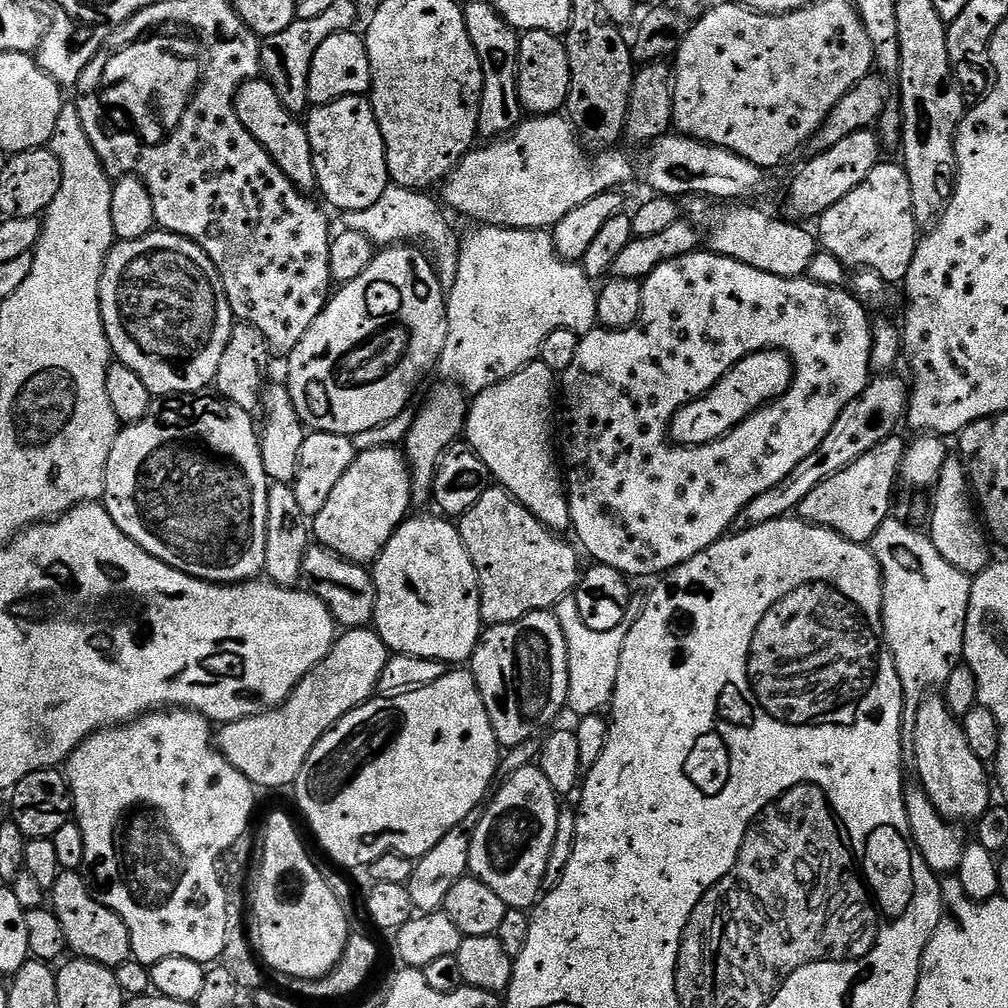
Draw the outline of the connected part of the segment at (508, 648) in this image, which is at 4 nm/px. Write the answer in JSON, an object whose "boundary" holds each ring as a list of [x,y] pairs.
{"boundary":[[[555,611],[531,612],[518,622],[494,624],[480,633],[470,671],[478,682],[482,702],[486,702],[486,714],[490,714],[501,749],[536,740],[555,725],[552,723],[559,718],[560,711],[565,711],[570,640],[566,628],[560,624],[563,624],[561,617]]]}

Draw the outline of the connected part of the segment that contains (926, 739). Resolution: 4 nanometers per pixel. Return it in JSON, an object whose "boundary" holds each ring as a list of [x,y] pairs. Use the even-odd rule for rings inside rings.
{"boundary":[[[929,694],[918,706],[918,722],[914,725],[914,763],[920,775],[919,787],[945,820],[975,822],[993,803],[992,788],[988,785],[990,772],[985,761],[970,750],[963,723],[949,710],[943,695]]]}

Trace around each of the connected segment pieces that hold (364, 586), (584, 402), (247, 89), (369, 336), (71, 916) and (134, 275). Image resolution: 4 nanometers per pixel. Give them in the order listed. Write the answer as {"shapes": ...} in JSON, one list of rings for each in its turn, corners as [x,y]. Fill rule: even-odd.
{"shapes":[[[[309,546],[302,562],[302,576],[307,587],[330,610],[341,629],[366,628],[376,614],[376,587],[371,571],[363,564],[343,560],[329,548]]],[[[697,250],[667,260],[662,266],[654,269],[650,275],[644,277],[642,283],[642,310],[640,317],[628,328],[602,328],[595,327],[591,332],[580,336],[578,351],[574,353],[574,362],[558,380],[558,392],[562,397],[562,412],[568,425],[564,428],[564,452],[562,448],[562,468],[566,473],[566,491],[568,505],[572,515],[572,528],[580,539],[579,547],[589,552],[595,563],[605,564],[614,570],[623,572],[625,577],[656,576],[667,574],[680,564],[694,558],[702,550],[716,543],[735,525],[738,514],[758,494],[766,494],[782,478],[786,478],[802,462],[802,458],[810,458],[818,446],[822,446],[822,438],[830,434],[834,422],[838,422],[838,414],[854,402],[864,392],[870,379],[870,337],[872,326],[870,323],[869,309],[852,295],[851,291],[840,288],[831,288],[828,284],[819,284],[809,278],[782,278],[774,274],[766,274],[762,270],[754,270],[754,266],[746,266],[729,256],[718,256],[711,250]],[[774,348],[786,352],[792,360],[792,370],[795,376],[788,391],[779,400],[771,403],[766,408],[759,408],[754,415],[748,416],[737,428],[732,429],[727,436],[709,444],[700,444],[697,448],[687,446],[673,446],[670,443],[670,429],[672,420],[680,408],[685,408],[692,400],[705,396],[723,376],[738,362],[742,362],[750,354],[764,352]]],[[[267,78],[247,80],[236,91],[236,113],[242,126],[246,126],[248,133],[267,150],[272,161],[282,170],[282,174],[286,174],[286,178],[290,178],[294,187],[305,194],[317,191],[314,154],[310,150],[308,129],[297,113],[286,110],[282,98],[278,98]]],[[[391,246],[377,251],[372,257],[370,266],[354,278],[354,282],[337,287],[334,295],[329,299],[328,305],[314,318],[314,326],[302,334],[302,342],[294,346],[294,350],[286,357],[288,364],[288,380],[286,387],[290,398],[294,402],[294,410],[298,418],[304,423],[305,429],[314,432],[325,432],[326,434],[342,434],[343,436],[354,437],[362,434],[363,431],[380,428],[386,422],[398,418],[409,407],[412,395],[416,392],[416,387],[424,380],[424,375],[428,371],[435,369],[440,362],[440,355],[446,346],[446,334],[448,333],[448,305],[446,303],[446,289],[439,282],[439,274],[433,261],[427,255],[419,252],[416,246]]],[[[61,871],[58,882],[54,882],[50,890],[50,907],[58,922],[62,922],[67,947],[71,951],[73,948],[77,957],[105,964],[107,968],[115,970],[120,964],[128,962],[132,955],[128,927],[118,914],[114,914],[114,910],[96,900],[89,881],[80,875],[79,871]]],[[[154,230],[146,238],[134,238],[133,240],[121,240],[113,243],[108,252],[108,257],[104,260],[104,273],[100,279],[100,313],[102,314],[104,329],[108,335],[108,346],[112,350],[113,357],[119,363],[130,366],[130,370],[134,370],[134,374],[138,374],[138,378],[142,378],[142,382],[146,382],[146,390],[150,390],[153,397],[156,398],[203,393],[207,389],[204,387],[207,384],[209,387],[216,379],[218,362],[222,362],[222,354],[226,354],[226,346],[230,342],[234,323],[230,302],[226,298],[214,262],[210,262],[208,255],[193,240],[187,240],[185,236],[175,236],[174,233],[163,230]]]]}

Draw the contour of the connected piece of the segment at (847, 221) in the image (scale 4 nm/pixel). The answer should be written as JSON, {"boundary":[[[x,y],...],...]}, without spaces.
{"boundary":[[[881,162],[866,174],[866,182],[862,186],[854,186],[842,202],[834,202],[830,210],[826,210],[818,218],[818,244],[836,260],[856,268],[852,270],[867,270],[876,272],[886,283],[896,286],[904,281],[910,270],[910,262],[914,262],[916,245],[918,243],[918,229],[914,218],[914,198],[910,198],[910,178],[906,174],[903,163],[887,164]]]}

